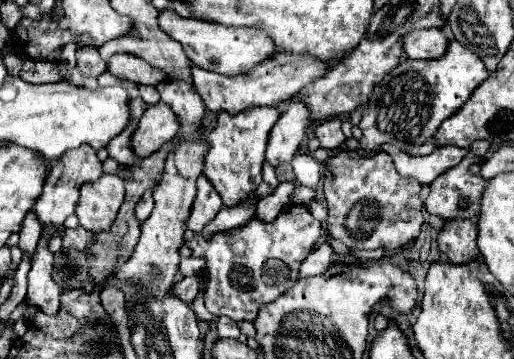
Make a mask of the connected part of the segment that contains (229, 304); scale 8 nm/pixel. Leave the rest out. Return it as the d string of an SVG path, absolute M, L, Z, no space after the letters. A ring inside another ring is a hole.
M290 206L270 224L260 222L258 218L250 220L242 228L216 234L212 240L194 236L190 242L184 242L192 248L192 258L204 258L210 272L206 280L206 308L214 316L228 316L234 322L254 322L258 308L274 302L286 290L290 290L298 278L298 266L318 244L322 234L322 224L312 218L306 206ZM278 260L278 280L270 274L268 262ZM264 270L264 274L262 274Z

